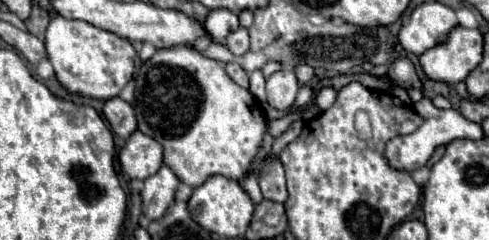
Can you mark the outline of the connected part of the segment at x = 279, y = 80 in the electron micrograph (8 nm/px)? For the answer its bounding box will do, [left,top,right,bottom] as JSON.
[266,71,298,111]

